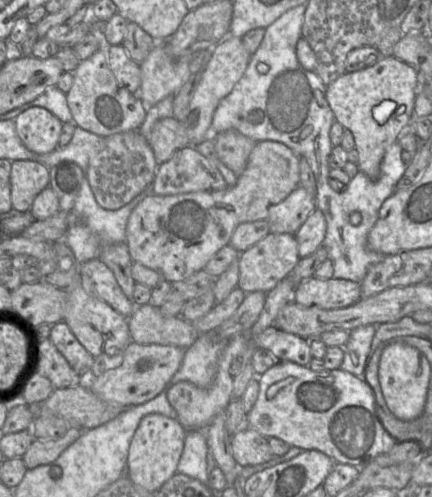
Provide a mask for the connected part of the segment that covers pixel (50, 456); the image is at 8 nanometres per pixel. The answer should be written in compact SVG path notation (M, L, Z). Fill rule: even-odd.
M70 427L58 439L34 439L22 459L27 469L54 462L59 455L82 434L81 429Z

